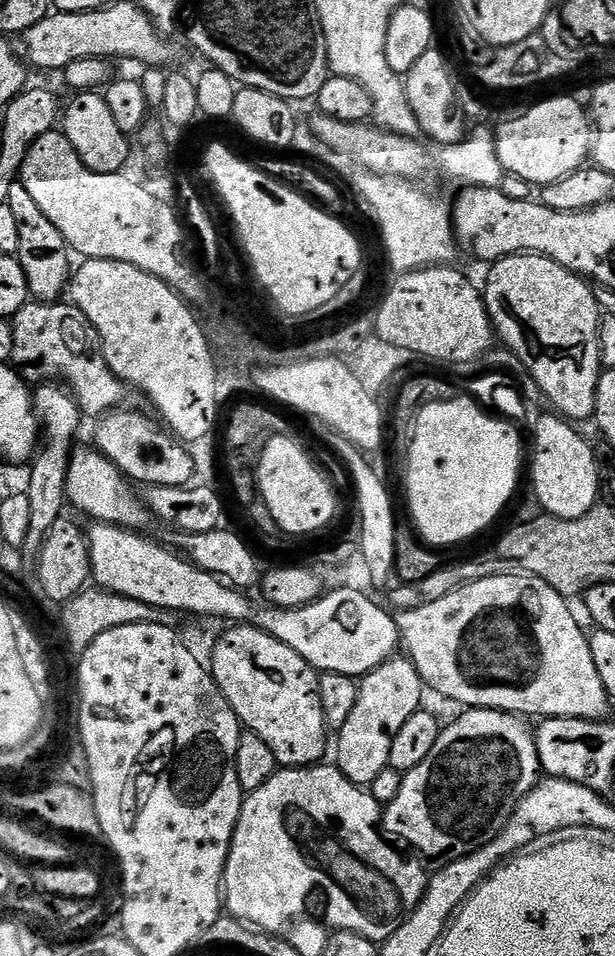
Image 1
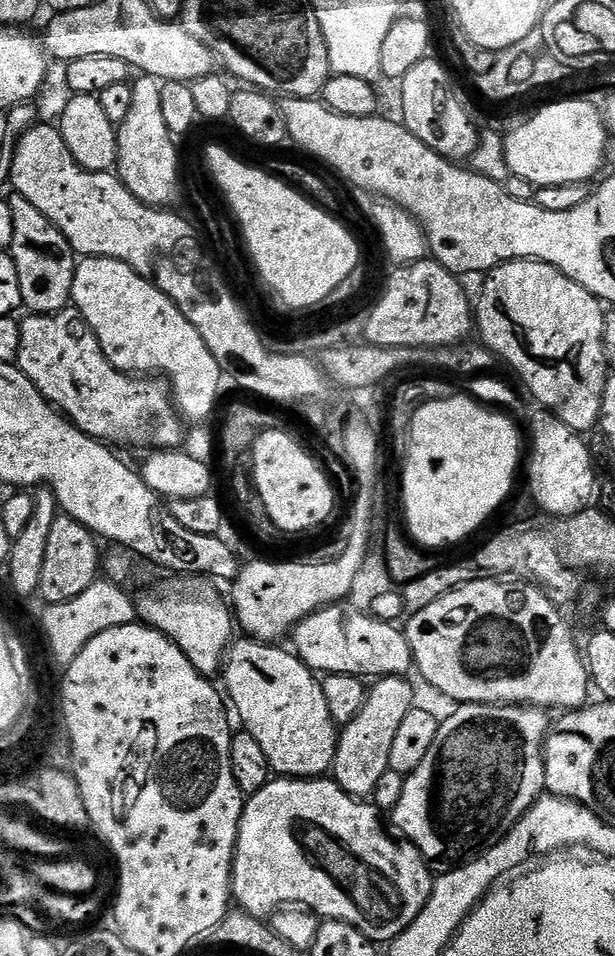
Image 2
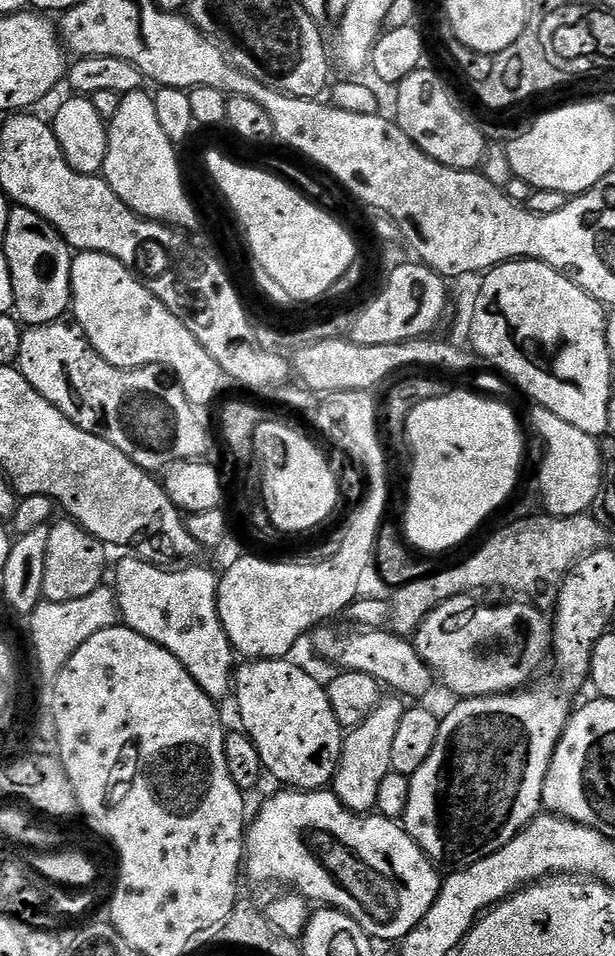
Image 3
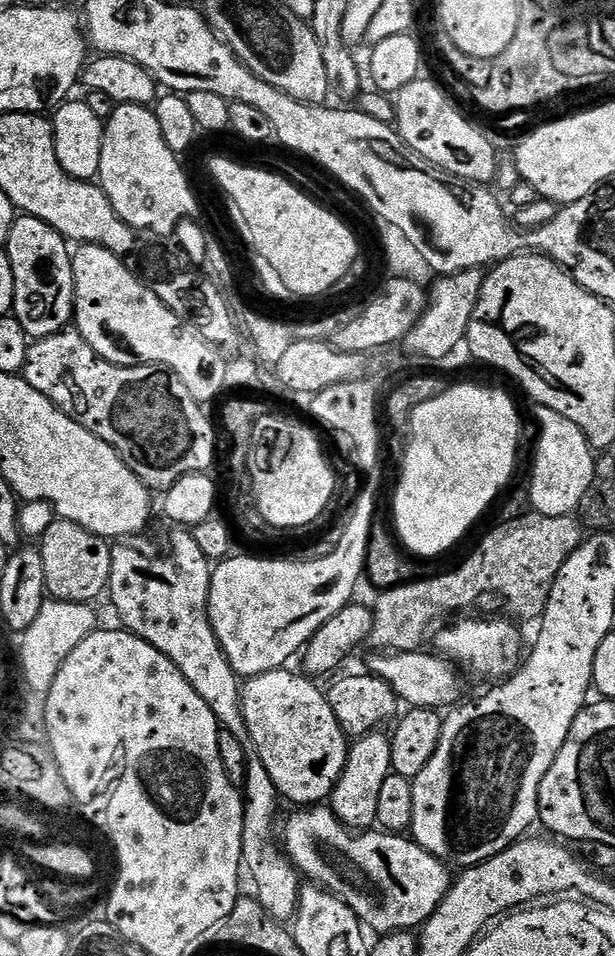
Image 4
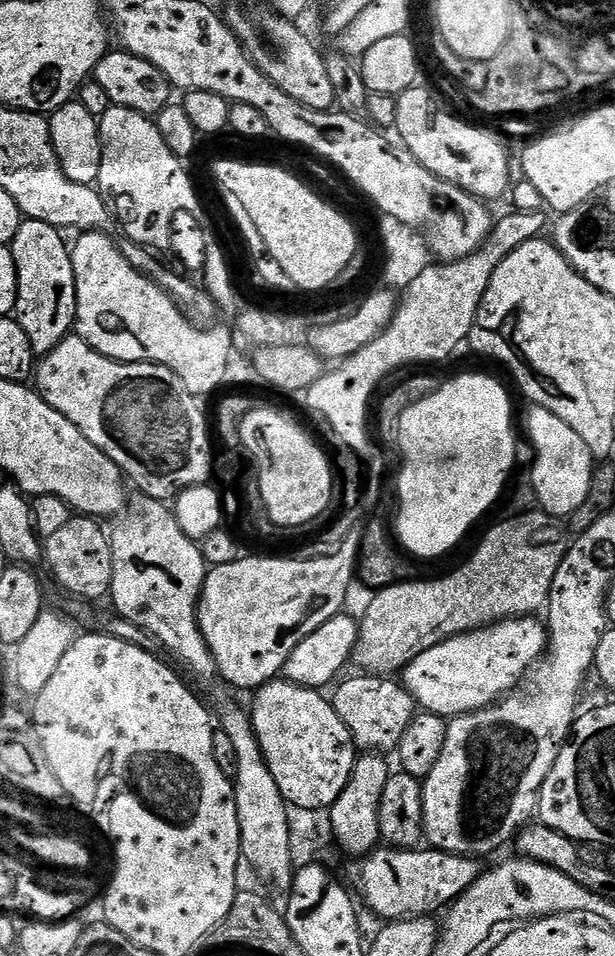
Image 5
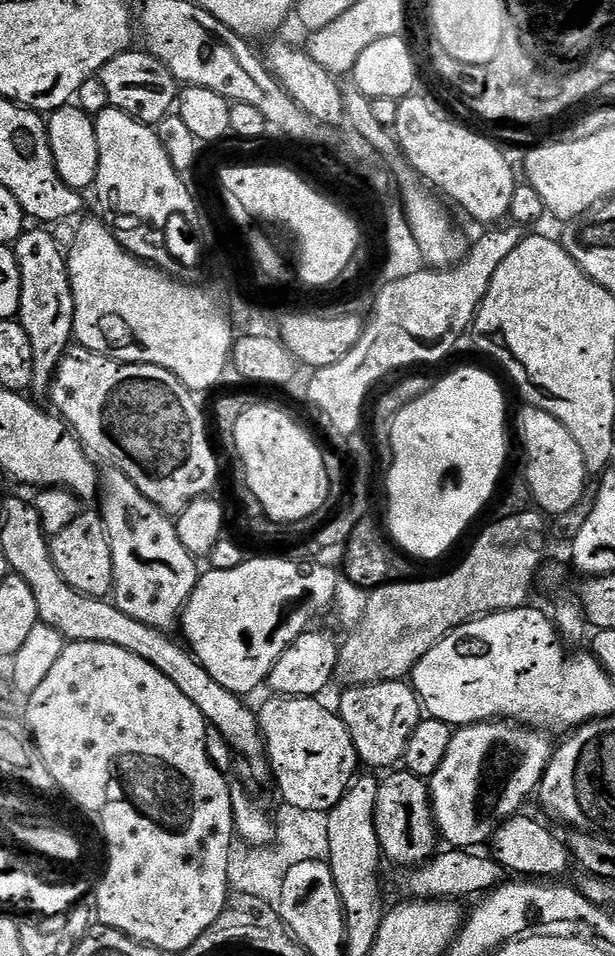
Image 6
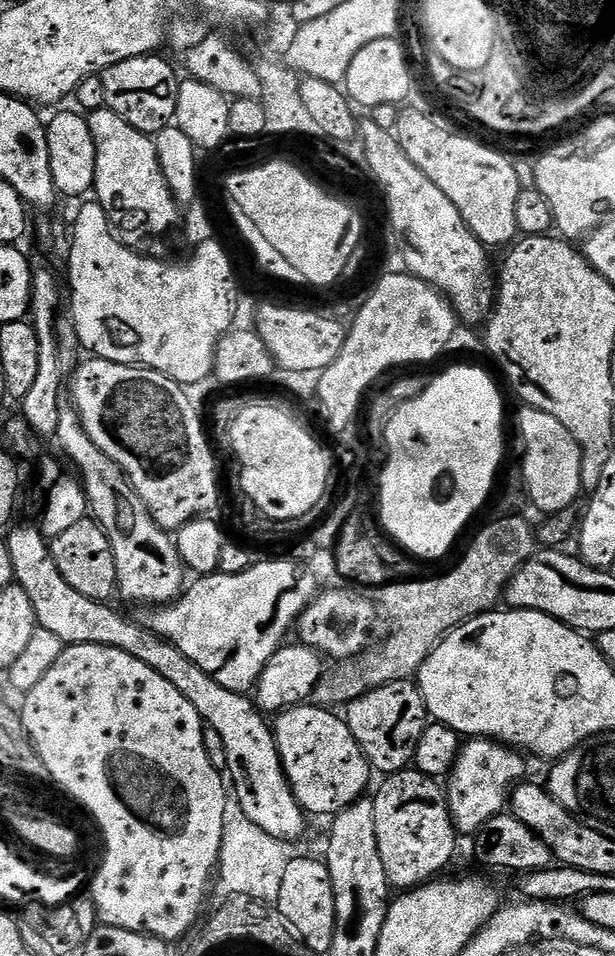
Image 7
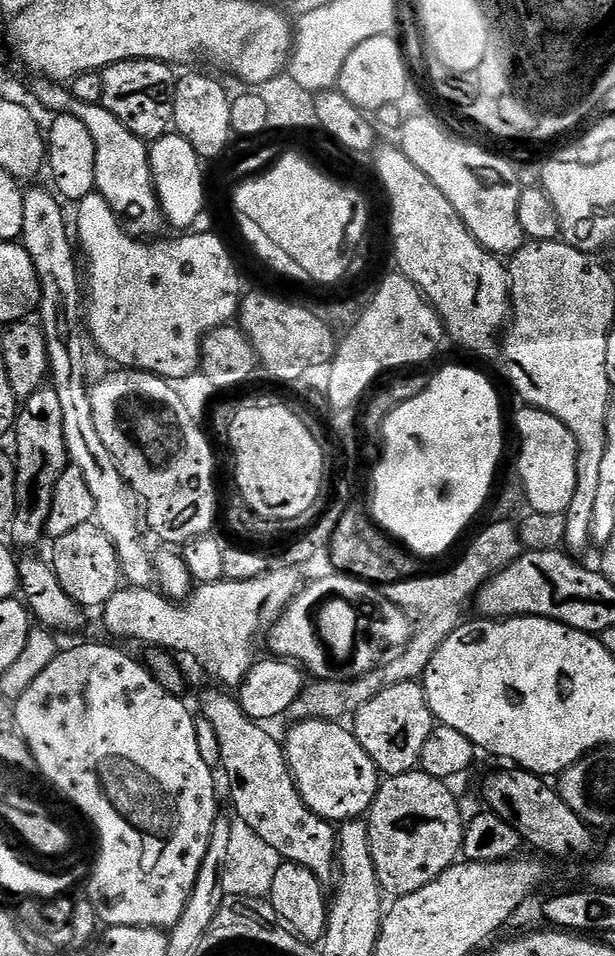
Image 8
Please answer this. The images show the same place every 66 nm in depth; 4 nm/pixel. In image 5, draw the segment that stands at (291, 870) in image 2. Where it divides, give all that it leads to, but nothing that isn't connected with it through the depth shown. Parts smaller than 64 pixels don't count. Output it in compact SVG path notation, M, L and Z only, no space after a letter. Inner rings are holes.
M387 846L377 847L375 850L369 852L359 861L360 864L360 896L368 903L368 908L376 916L381 916L381 921L391 922L394 920L406 920L413 916L427 916L431 917L432 912L439 913L441 910L447 909L449 904L453 904L462 893L465 892L474 881L480 877L482 871L481 861L471 856L455 856L449 852L437 852L435 850L427 850L428 852L420 852L421 850L409 850L406 848L390 848Z

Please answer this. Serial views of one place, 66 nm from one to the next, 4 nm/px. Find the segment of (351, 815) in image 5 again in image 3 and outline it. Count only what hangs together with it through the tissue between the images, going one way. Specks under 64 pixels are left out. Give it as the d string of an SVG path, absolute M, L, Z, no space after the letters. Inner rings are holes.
M396 696L383 697L379 706L358 727L351 729L344 738L339 766L336 768L332 791L351 812L360 815L371 813L378 798L382 779L391 772L391 744L406 707L405 701Z

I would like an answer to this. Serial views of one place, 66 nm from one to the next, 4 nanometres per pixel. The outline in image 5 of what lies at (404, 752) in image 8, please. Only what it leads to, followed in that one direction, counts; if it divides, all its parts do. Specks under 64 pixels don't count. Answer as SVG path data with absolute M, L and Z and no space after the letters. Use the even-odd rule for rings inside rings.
M355 675L349 680L341 679L335 685L336 693L330 696L332 708L338 718L342 718L346 730L350 730L352 740L361 753L391 753L402 742L402 734L406 734L406 726L410 726L412 717L417 715L418 705L399 679Z

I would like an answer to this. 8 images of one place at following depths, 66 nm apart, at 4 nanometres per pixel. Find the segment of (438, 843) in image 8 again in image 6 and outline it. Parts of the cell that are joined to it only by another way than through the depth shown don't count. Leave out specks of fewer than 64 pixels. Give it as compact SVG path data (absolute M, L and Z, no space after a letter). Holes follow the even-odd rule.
M396 770L385 776L388 777L379 781L376 804L376 828L383 859L392 864L419 866L437 851L438 845L429 785L407 770Z

